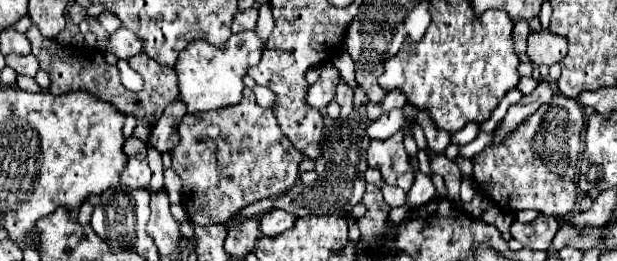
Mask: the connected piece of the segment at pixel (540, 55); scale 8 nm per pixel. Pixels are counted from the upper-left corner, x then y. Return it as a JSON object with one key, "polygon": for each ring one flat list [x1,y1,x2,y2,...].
{"polygon":[[540,31,540,33,528,35,526,55,534,67,556,65,564,59,566,51,568,51,566,39,550,33,550,31]]}

